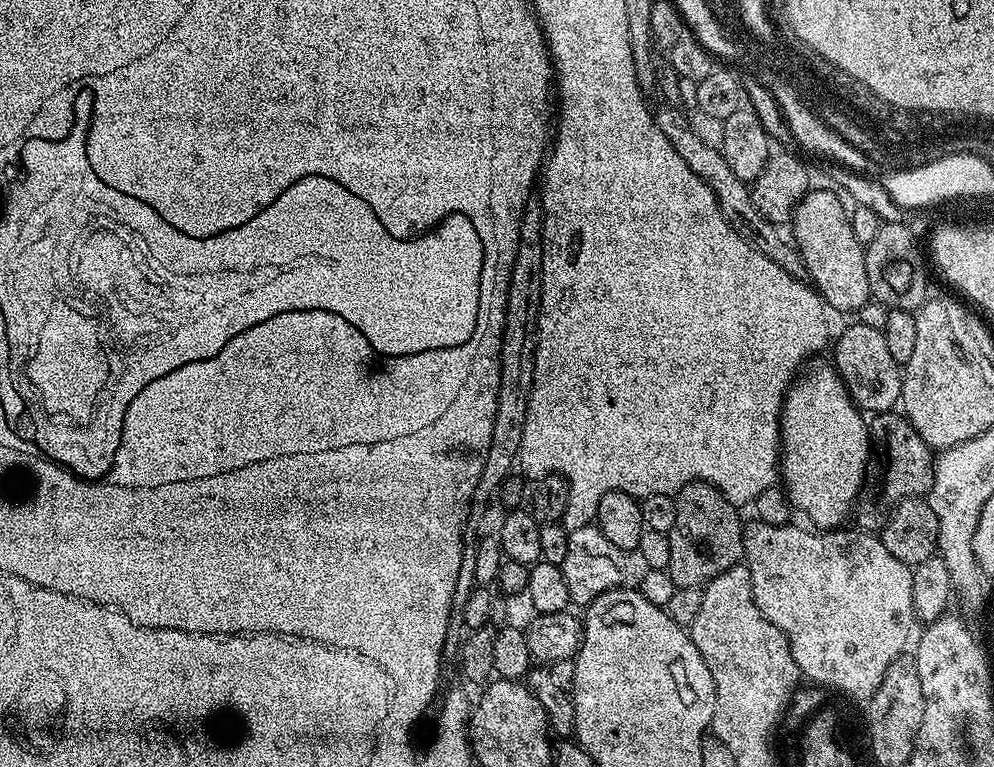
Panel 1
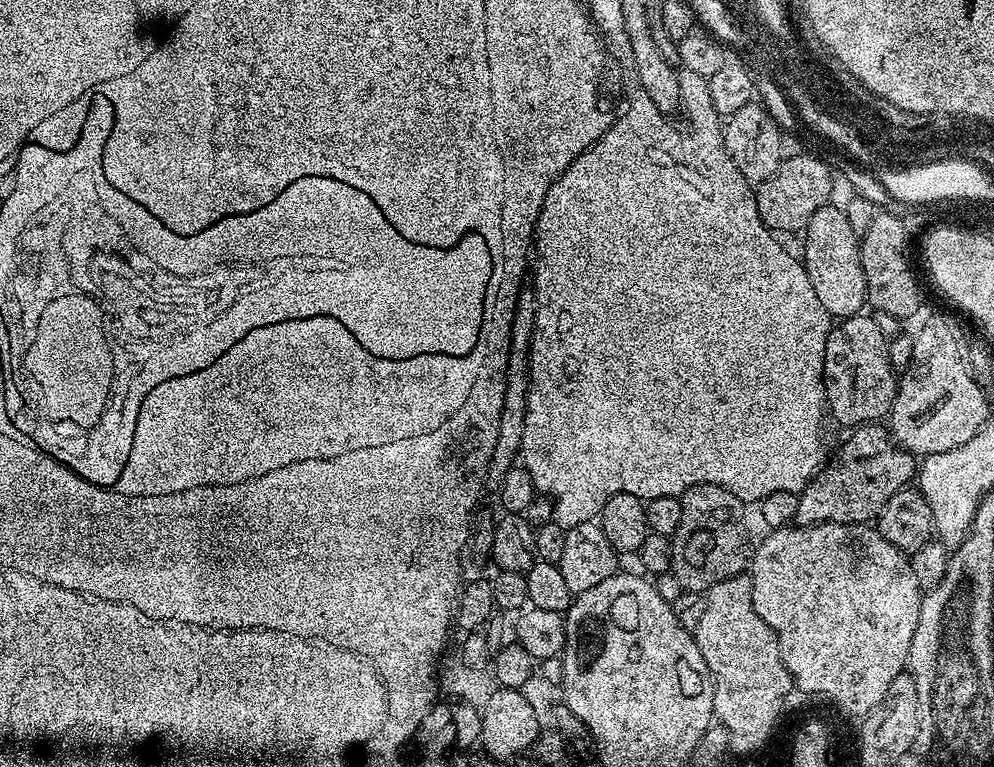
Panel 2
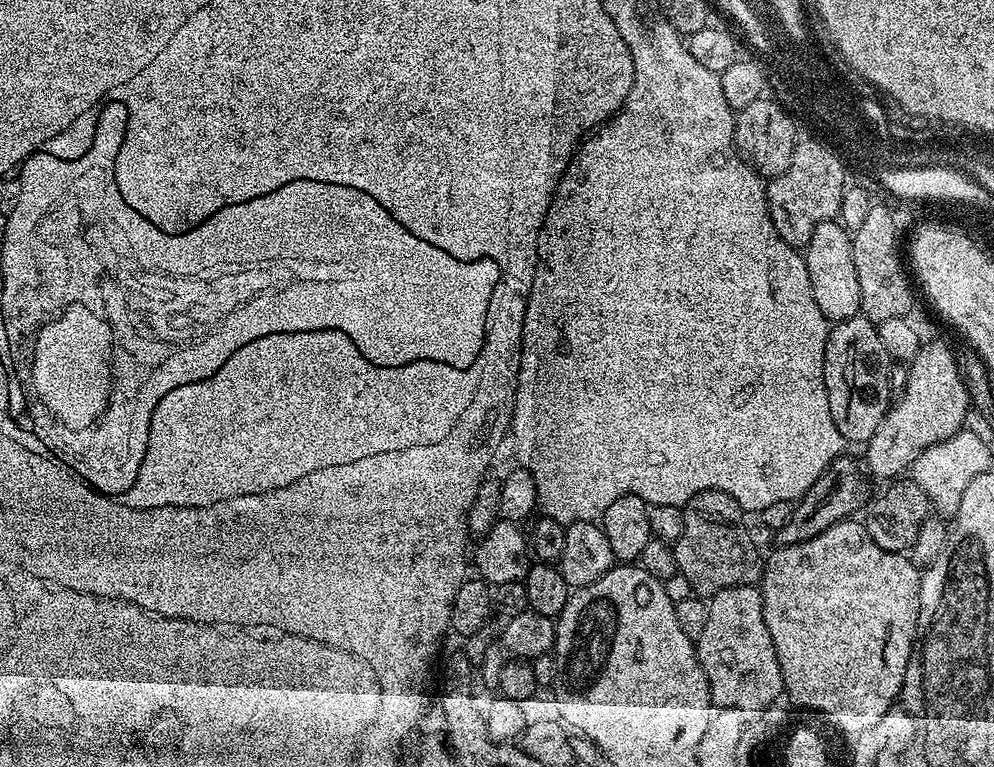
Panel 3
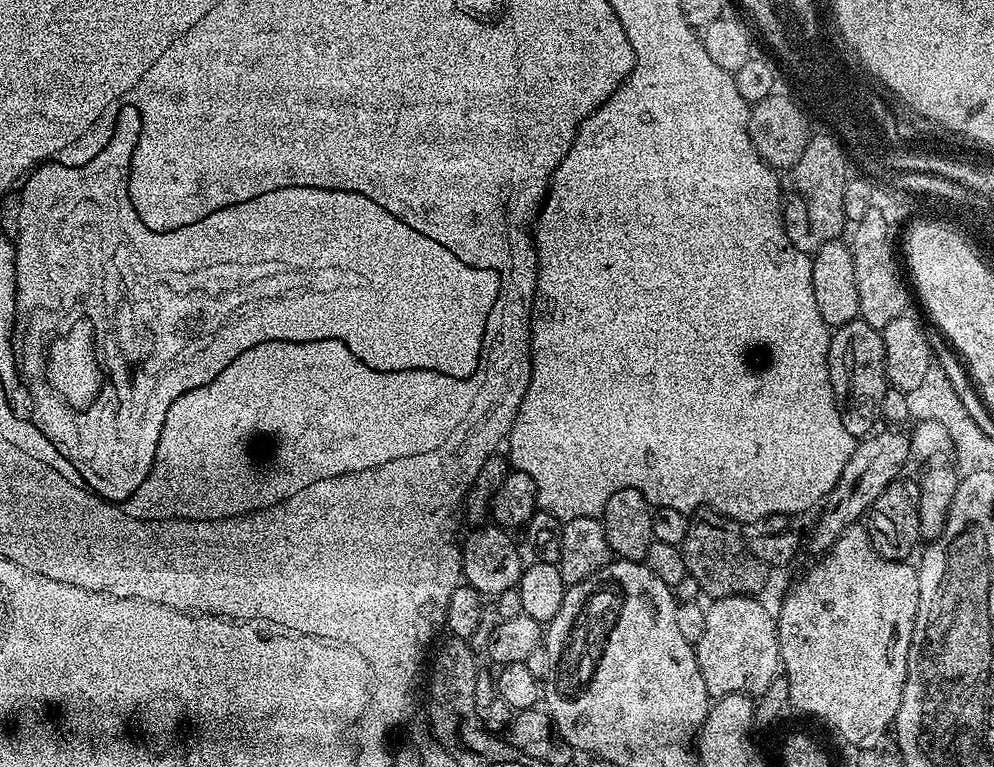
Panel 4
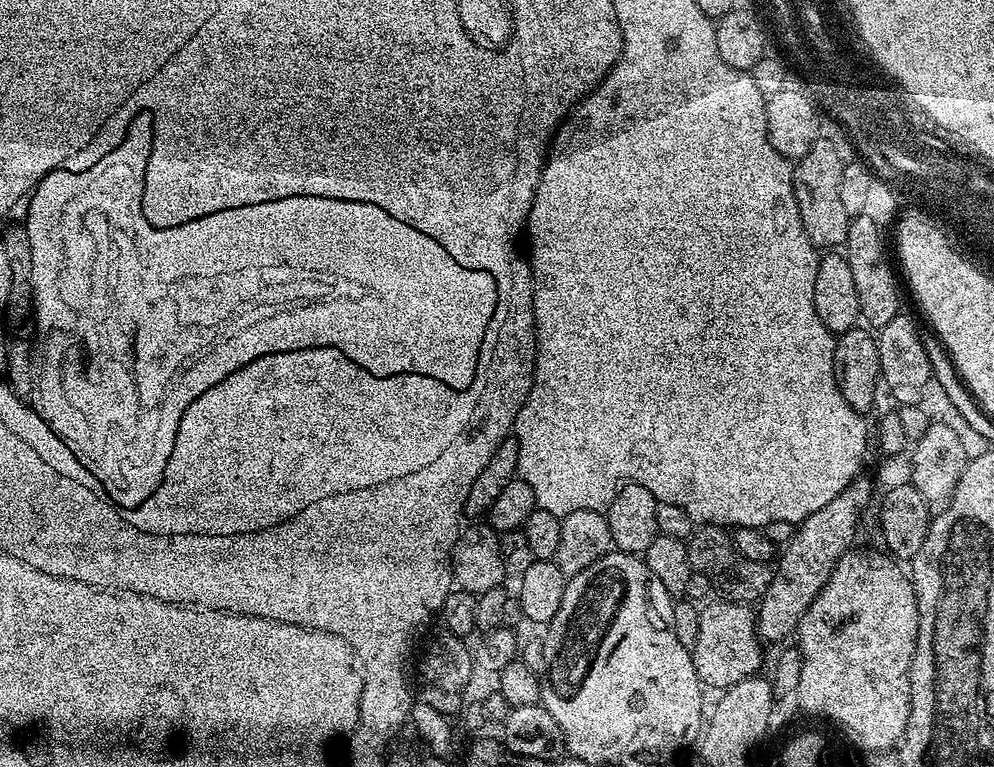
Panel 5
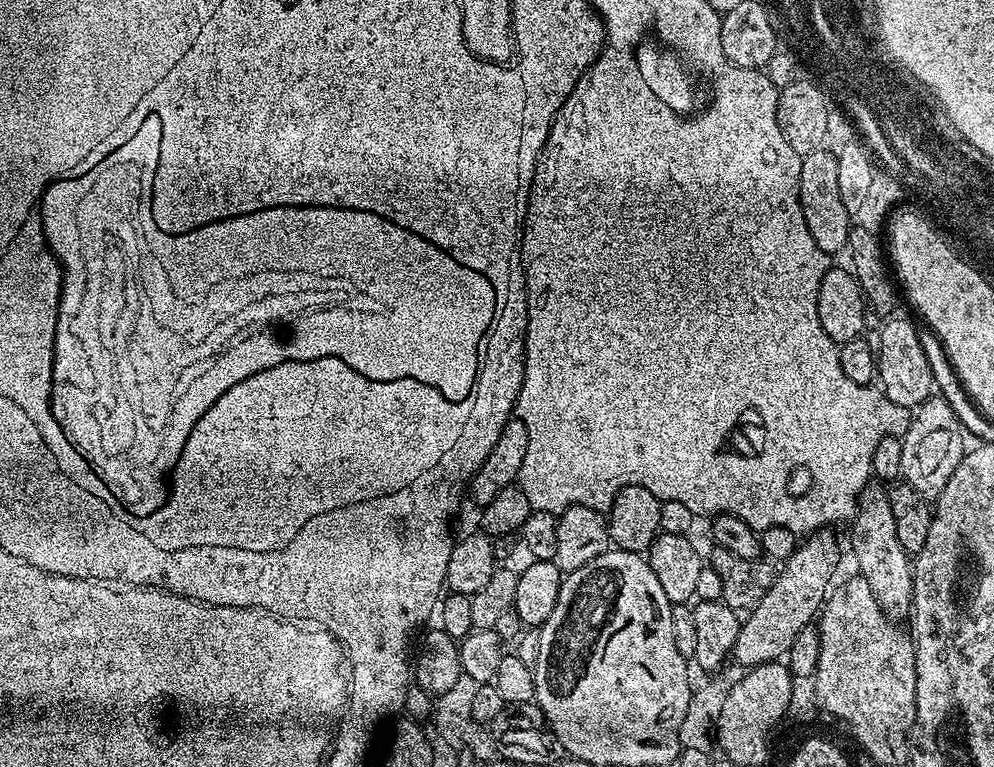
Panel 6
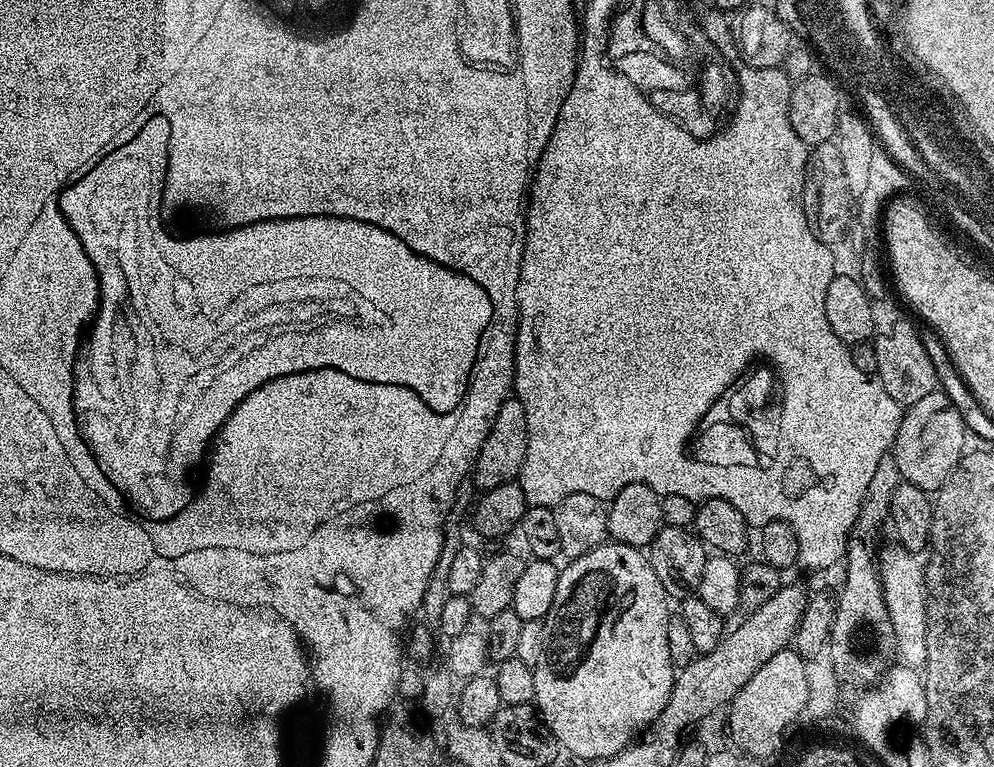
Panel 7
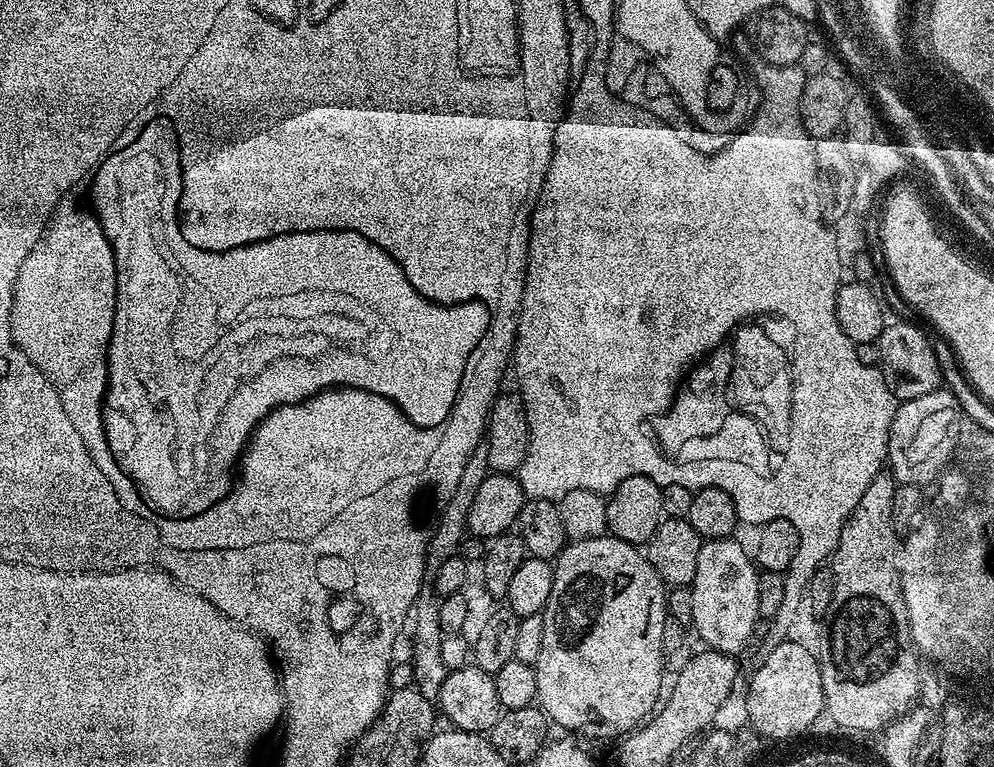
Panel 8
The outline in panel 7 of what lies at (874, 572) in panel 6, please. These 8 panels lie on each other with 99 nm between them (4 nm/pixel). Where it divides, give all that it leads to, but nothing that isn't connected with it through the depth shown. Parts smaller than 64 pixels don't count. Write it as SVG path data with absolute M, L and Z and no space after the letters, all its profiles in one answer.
M900 545L886 548L877 555L880 569L880 585L883 588L883 600L887 606L889 631L892 632L897 659L908 668L923 669L926 662L926 612L924 565L915 553L908 552Z

